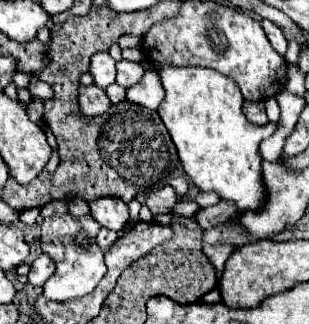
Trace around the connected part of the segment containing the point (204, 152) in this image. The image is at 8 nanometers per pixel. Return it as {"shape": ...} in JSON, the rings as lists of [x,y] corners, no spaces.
{"shape":[[[162,66],[158,68],[158,74],[162,78],[162,86],[166,90],[166,98],[158,108],[158,114],[168,128],[172,142],[176,144],[178,158],[182,162],[184,172],[188,174],[190,182],[200,190],[200,192],[216,192],[220,200],[234,202],[238,214],[246,210],[262,210],[266,204],[266,186],[262,180],[262,156],[258,154],[258,146],[264,138],[272,136],[276,131],[277,123],[264,126],[256,126],[246,120],[242,114],[242,94],[240,88],[232,78],[226,78],[224,74],[218,74],[210,68],[176,68],[176,66]]]}

